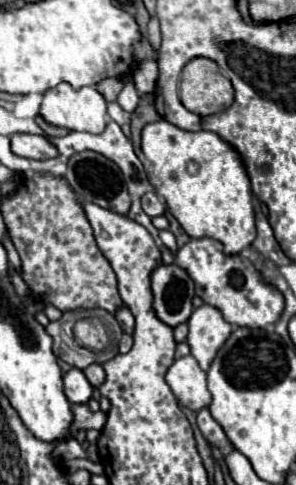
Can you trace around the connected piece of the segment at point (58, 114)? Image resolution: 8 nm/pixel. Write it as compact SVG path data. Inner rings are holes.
M62 82L44 94L40 116L52 126L98 134L106 128L106 100L94 86L74 90Z

